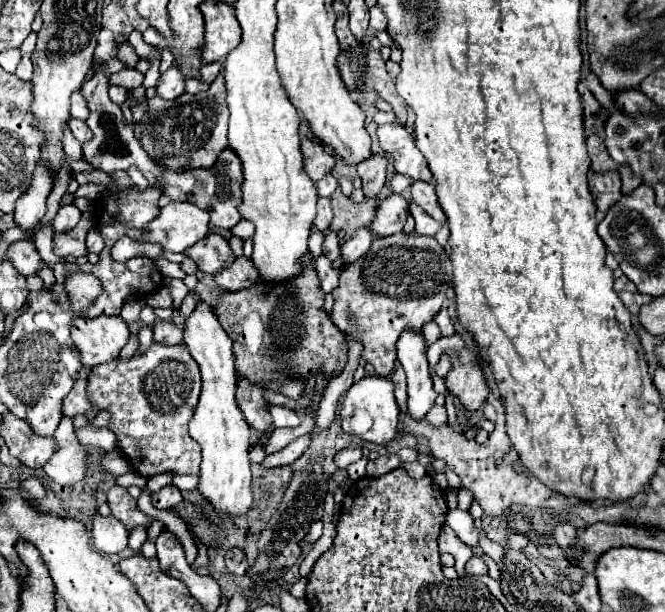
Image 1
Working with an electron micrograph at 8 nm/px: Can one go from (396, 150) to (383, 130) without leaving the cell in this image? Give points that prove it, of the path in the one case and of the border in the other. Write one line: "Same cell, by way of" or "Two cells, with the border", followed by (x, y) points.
Same cell, by way of (388, 141)

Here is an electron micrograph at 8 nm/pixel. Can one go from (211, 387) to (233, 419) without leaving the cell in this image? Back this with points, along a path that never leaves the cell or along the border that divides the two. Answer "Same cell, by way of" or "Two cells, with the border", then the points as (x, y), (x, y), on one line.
Same cell, by way of (221, 405)

